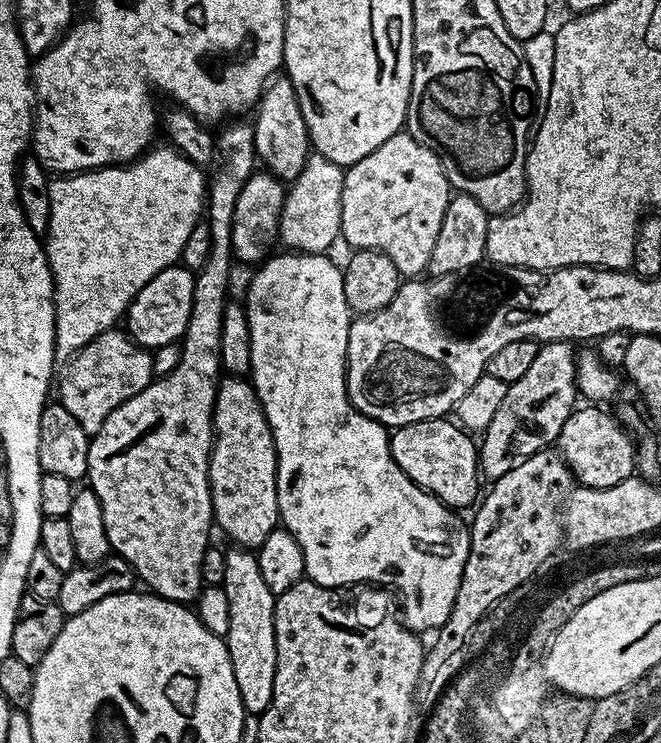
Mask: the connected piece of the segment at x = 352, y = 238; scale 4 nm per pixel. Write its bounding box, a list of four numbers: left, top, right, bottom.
[340,130,450,278]

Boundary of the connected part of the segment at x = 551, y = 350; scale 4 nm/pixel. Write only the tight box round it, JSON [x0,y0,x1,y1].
[478,340,578,481]

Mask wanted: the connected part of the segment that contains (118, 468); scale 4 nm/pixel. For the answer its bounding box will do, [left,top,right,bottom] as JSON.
[86,122,258,605]

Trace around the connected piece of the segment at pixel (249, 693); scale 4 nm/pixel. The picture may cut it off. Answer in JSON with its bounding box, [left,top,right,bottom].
[223,546,276,714]

